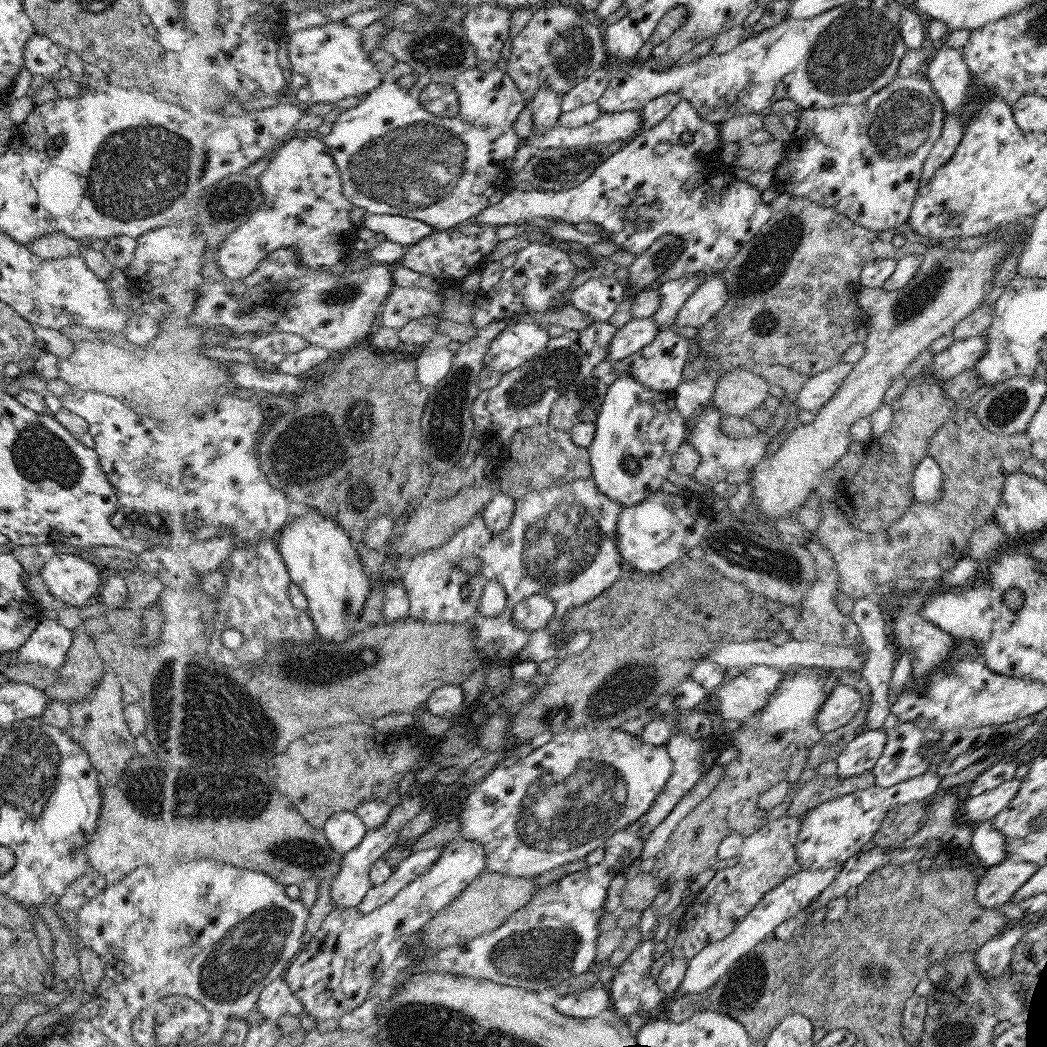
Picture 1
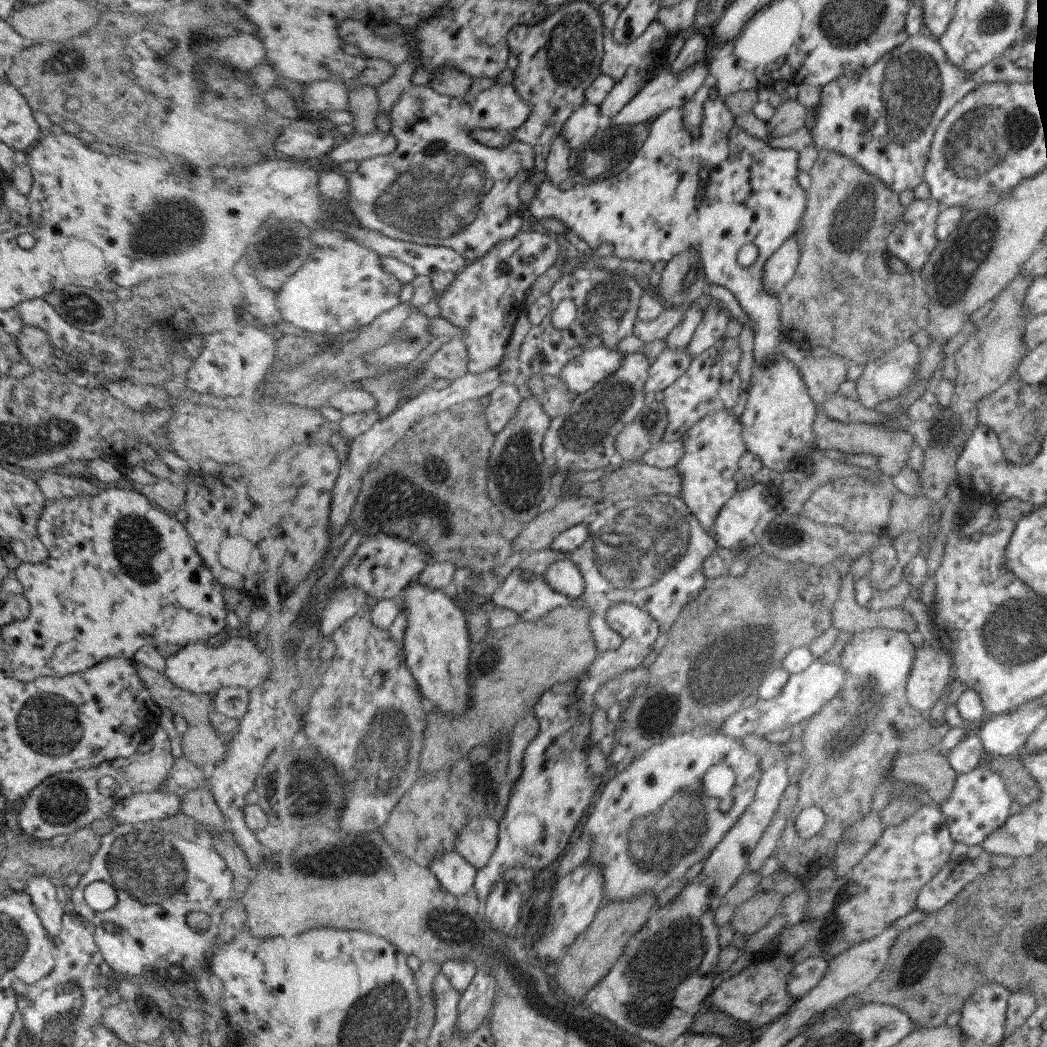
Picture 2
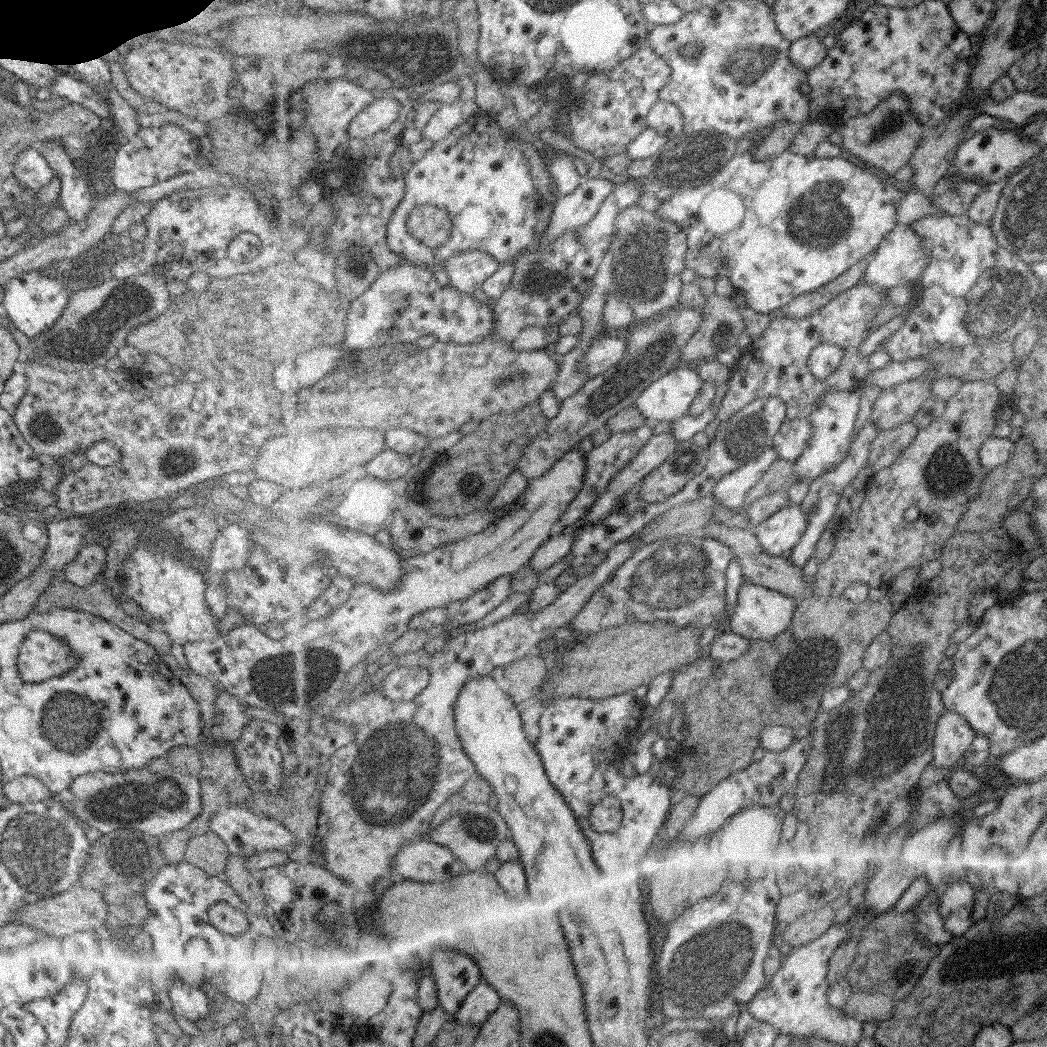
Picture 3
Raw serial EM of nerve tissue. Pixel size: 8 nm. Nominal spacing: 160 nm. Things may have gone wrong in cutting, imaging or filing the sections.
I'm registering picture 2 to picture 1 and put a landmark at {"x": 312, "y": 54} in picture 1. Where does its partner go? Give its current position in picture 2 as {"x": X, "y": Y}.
{"x": 315, "y": 91}

